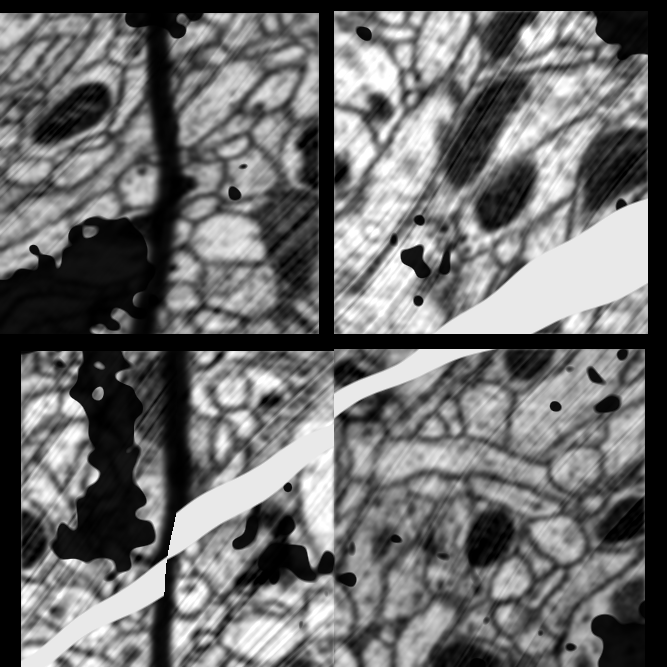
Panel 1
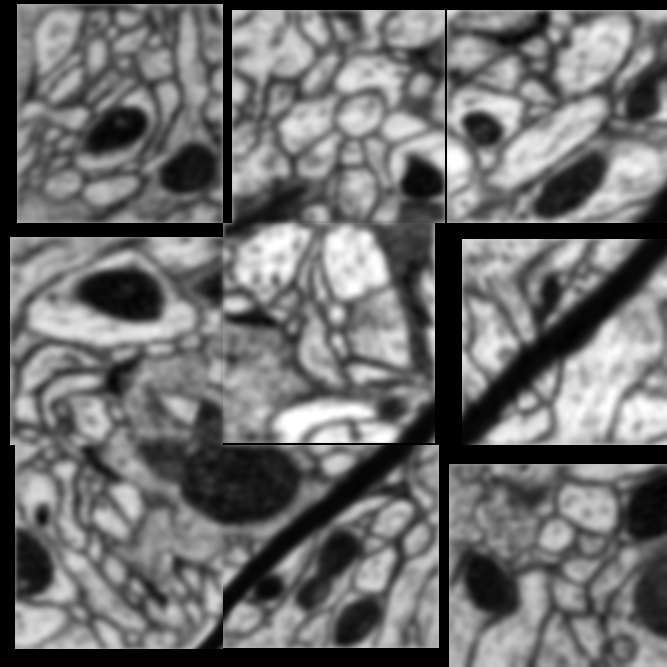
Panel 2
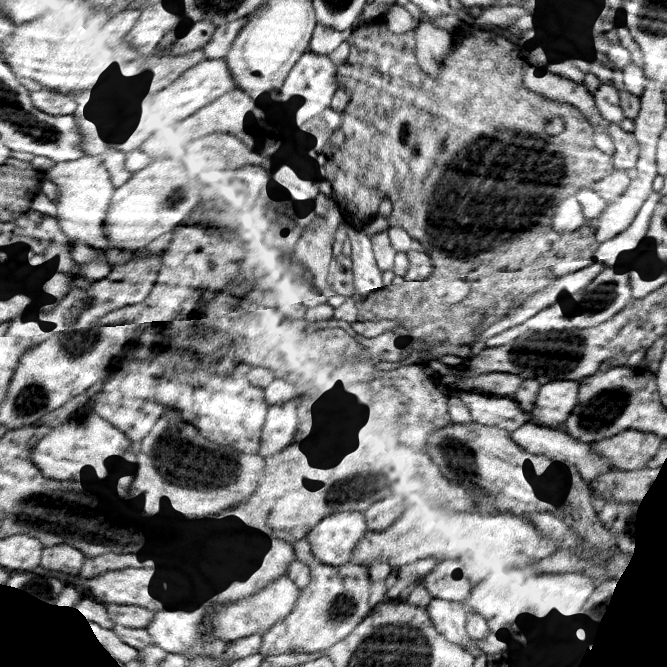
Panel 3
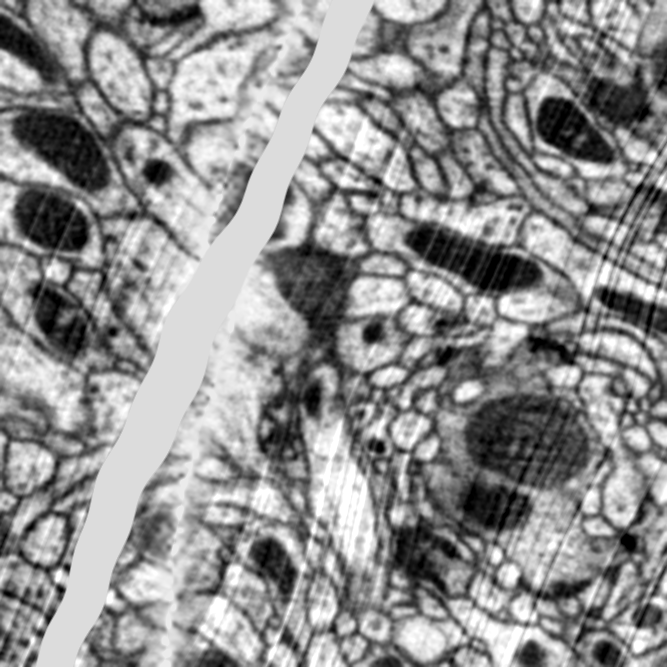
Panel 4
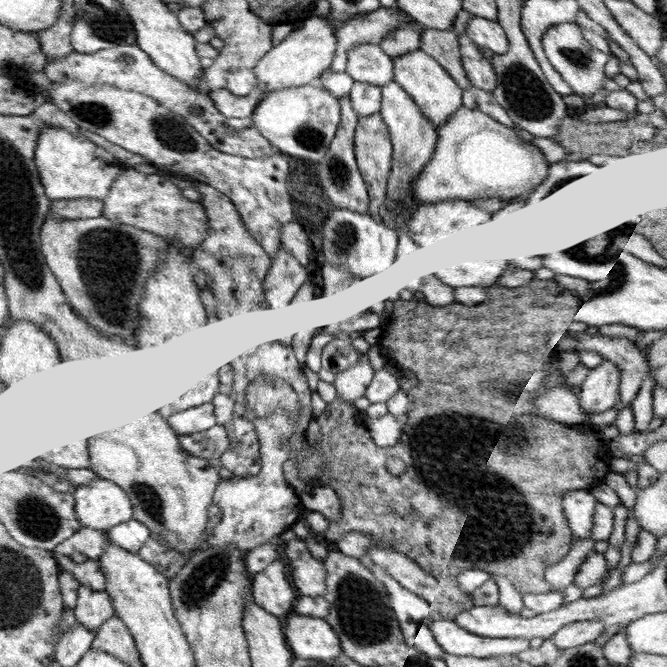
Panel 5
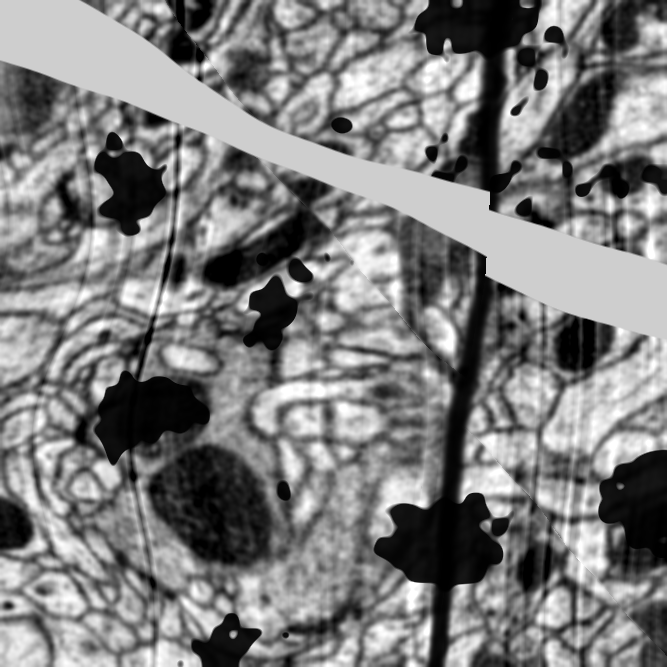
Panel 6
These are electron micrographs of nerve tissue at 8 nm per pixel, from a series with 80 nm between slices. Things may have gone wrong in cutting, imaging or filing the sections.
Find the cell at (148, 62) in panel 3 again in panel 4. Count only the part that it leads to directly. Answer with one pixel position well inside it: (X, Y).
(377, 111)

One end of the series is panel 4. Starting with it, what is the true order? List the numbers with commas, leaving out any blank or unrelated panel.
4, 1, 6, 2, 5, 3

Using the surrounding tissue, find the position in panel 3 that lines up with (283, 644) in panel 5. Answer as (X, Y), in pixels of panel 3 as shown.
(550, 427)

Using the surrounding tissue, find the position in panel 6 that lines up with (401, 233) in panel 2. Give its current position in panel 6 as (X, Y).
(439, 240)

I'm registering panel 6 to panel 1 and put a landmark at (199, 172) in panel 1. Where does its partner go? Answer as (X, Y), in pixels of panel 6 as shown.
(356, 141)

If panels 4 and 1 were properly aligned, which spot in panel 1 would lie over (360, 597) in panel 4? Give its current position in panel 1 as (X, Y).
(329, 602)

